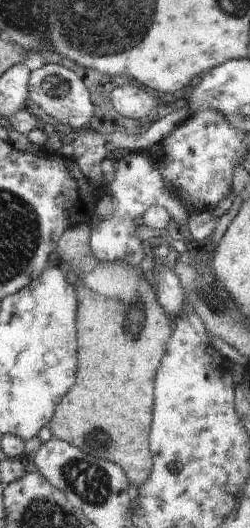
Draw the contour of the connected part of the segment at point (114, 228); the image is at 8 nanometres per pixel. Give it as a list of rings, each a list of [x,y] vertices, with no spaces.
[[[149,150],[128,151],[118,161],[114,178],[108,187],[115,202],[113,215],[110,219],[103,219],[93,224],[90,235],[90,246],[99,261],[124,261],[138,269],[141,261],[154,259],[151,252],[148,254],[149,247],[139,238],[136,231],[138,227],[133,222],[133,219],[143,215],[151,206],[164,206],[173,217],[173,221],[177,221],[177,227],[186,229],[189,225],[189,211],[177,198],[171,196],[168,190],[165,190],[159,170],[151,163]]]

